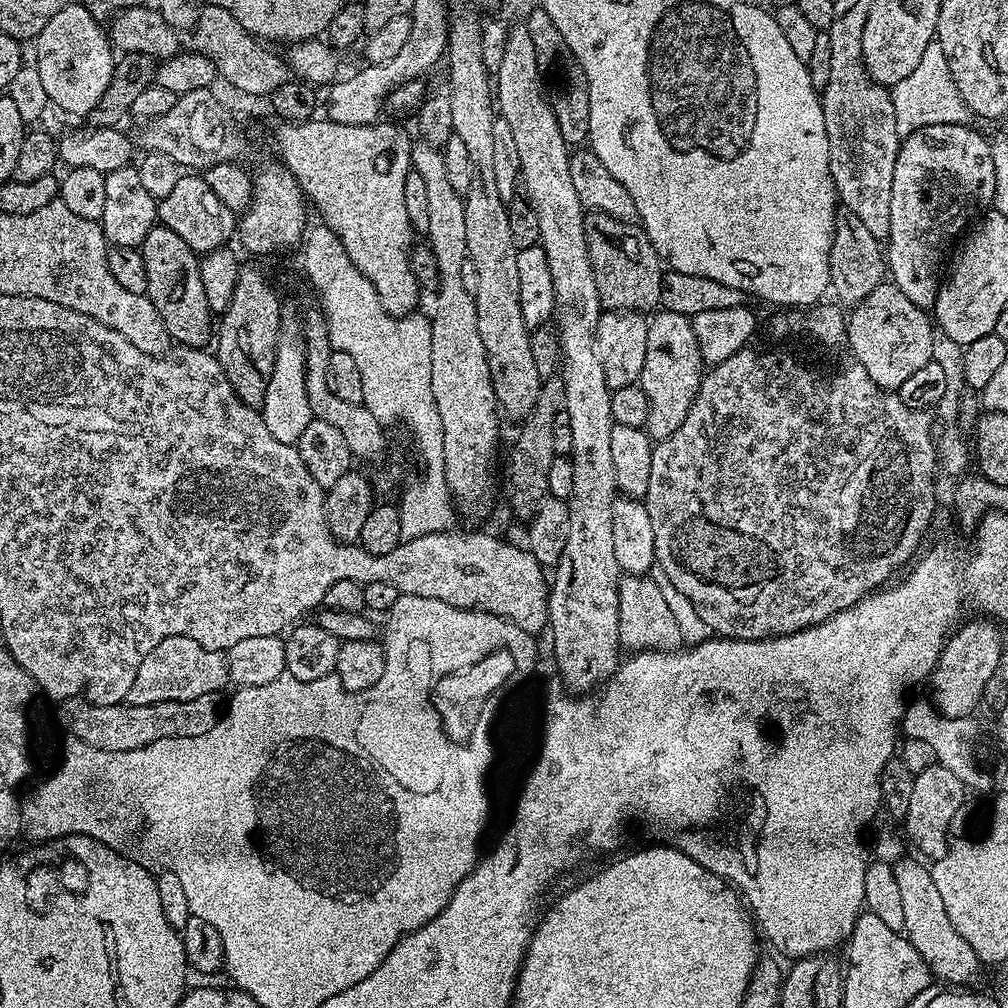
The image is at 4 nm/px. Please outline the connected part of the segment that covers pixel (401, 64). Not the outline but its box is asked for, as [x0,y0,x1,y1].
[327,24,442,124]

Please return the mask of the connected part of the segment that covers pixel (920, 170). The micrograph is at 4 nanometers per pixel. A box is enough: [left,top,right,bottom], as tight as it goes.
[886,126,995,309]

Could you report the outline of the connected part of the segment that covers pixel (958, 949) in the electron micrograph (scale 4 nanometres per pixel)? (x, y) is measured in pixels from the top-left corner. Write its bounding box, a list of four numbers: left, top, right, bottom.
[892,858,982,986]

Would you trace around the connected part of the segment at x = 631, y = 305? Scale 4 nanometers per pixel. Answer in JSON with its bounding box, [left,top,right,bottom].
[584,211,665,314]

